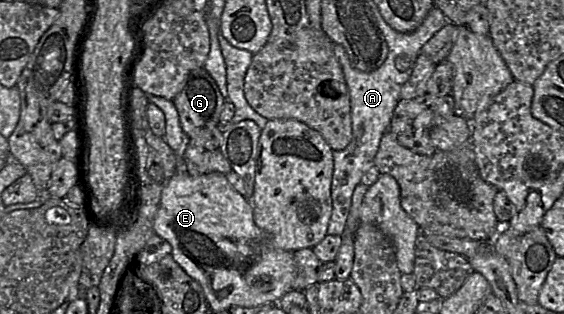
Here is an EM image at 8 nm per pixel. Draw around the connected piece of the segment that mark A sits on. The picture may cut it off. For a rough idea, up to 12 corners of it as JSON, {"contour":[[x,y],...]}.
{"contour":[[333,43],[350,94],[352,139],[333,151],[328,234],[341,236],[352,195],[388,131],[411,68],[390,54],[355,68]]}

